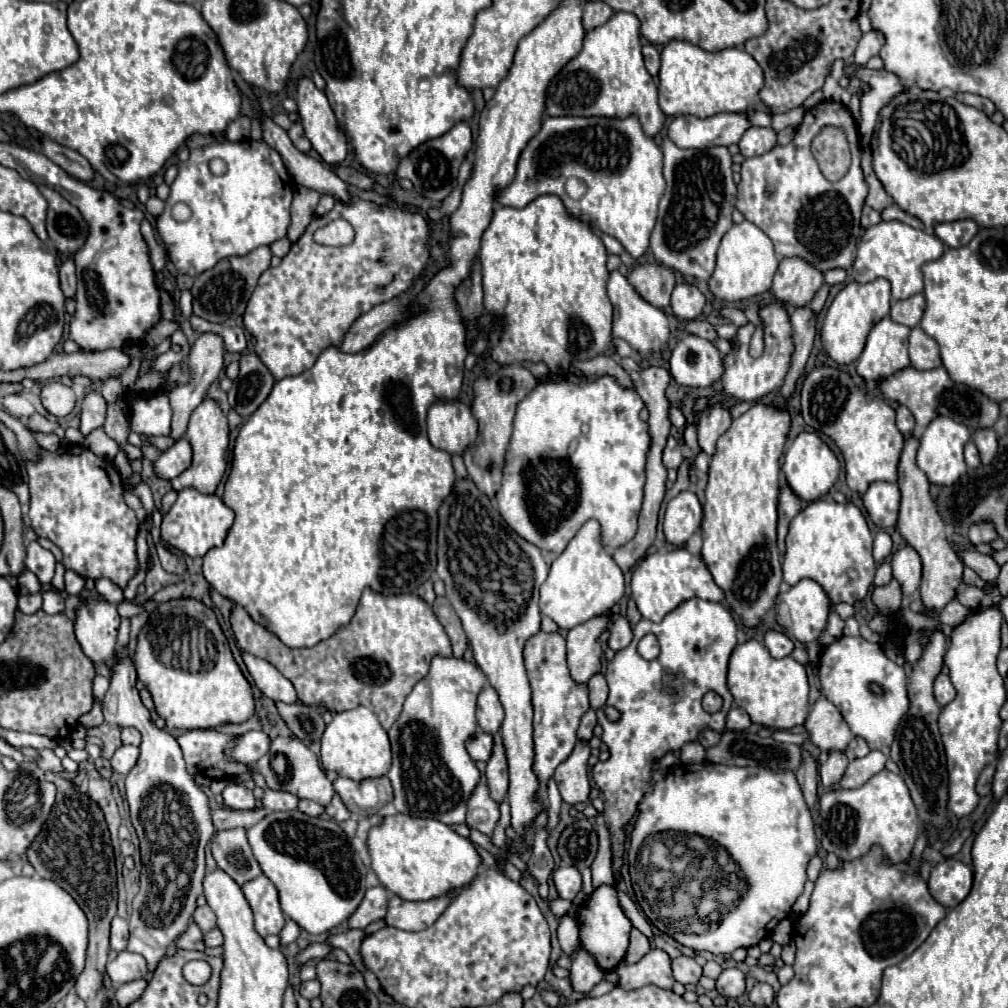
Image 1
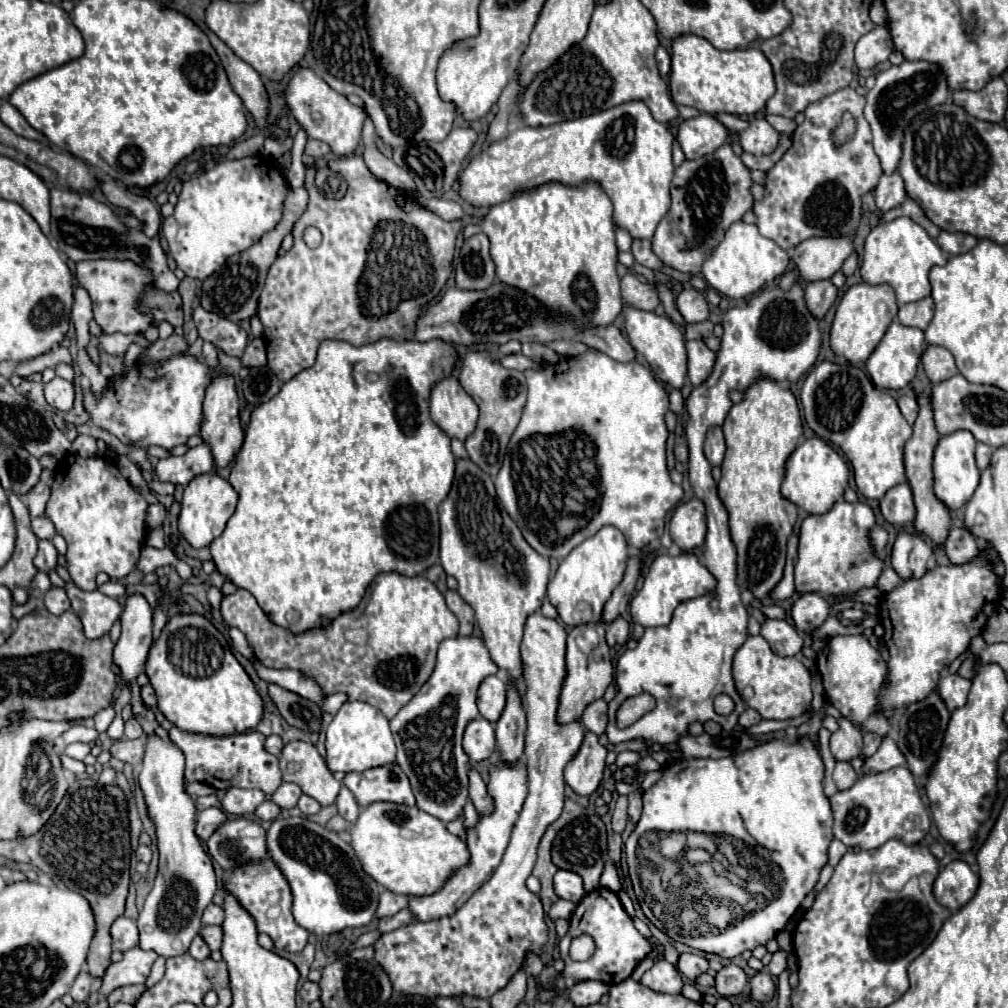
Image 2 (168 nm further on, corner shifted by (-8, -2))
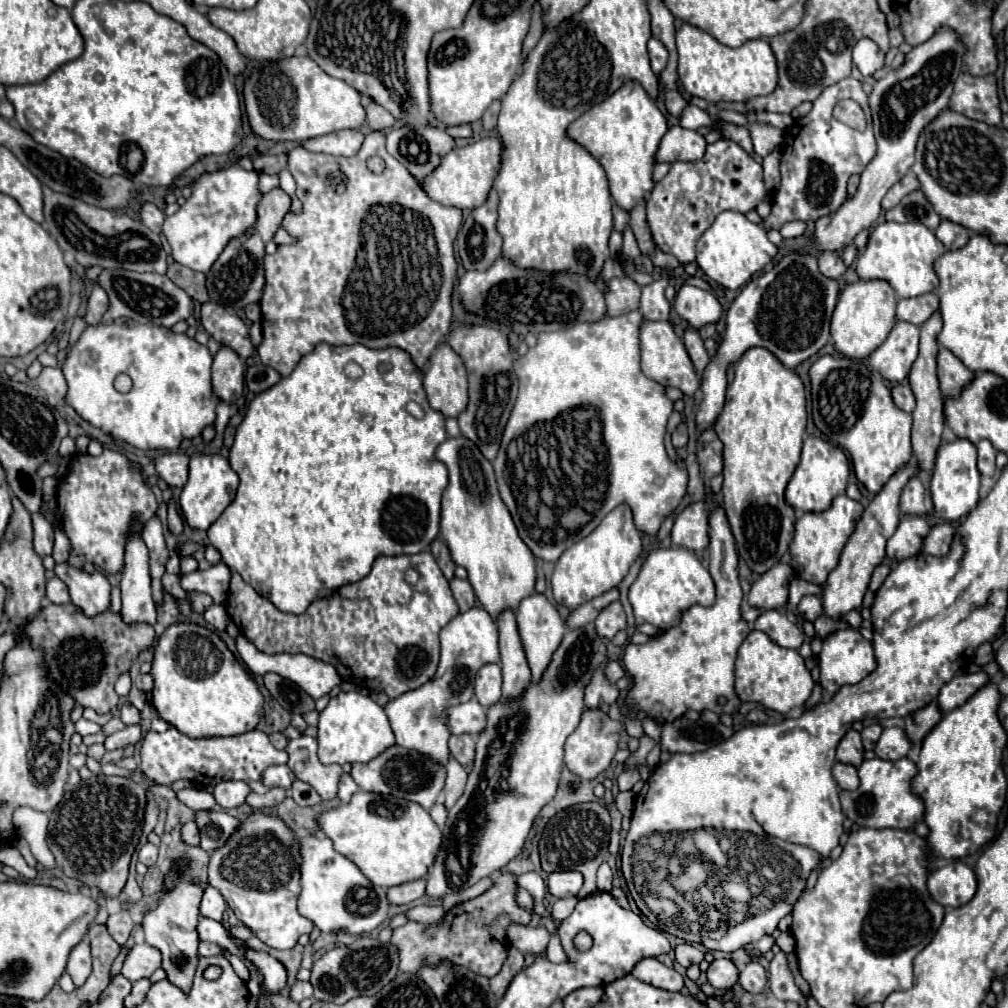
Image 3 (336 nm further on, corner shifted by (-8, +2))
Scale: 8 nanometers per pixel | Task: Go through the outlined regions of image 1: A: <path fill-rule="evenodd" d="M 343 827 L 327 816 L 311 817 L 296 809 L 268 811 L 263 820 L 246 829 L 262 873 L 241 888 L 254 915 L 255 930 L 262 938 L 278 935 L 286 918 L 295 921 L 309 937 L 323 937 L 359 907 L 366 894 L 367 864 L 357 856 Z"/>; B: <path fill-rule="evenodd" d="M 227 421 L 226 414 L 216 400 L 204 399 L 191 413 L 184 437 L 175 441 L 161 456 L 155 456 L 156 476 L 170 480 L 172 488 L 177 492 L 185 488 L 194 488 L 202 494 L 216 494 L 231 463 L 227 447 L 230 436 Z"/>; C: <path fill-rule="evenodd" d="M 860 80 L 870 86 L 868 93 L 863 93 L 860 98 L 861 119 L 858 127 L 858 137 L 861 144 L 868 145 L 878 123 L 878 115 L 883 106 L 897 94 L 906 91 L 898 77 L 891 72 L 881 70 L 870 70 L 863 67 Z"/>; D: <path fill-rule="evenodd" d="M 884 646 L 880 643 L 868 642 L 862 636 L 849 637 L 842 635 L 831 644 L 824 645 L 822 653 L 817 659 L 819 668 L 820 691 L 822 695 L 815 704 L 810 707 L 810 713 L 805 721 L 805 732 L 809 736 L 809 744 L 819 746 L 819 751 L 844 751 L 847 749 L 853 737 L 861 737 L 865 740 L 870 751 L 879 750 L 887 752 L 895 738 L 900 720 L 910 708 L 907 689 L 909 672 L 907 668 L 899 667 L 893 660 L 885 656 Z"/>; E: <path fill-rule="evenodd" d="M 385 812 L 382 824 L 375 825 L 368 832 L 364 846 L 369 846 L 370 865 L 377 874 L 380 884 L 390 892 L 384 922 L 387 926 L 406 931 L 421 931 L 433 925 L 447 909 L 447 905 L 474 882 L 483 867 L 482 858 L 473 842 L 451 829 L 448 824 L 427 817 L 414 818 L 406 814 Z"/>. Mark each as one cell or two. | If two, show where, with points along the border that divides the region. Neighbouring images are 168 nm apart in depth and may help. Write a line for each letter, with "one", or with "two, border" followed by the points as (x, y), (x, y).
A: two, border (261, 873), (274, 886), (277, 892), (279, 907), (287, 917)
B: two, border (184, 436), (190, 445), (191, 462), (170, 480)
C: one
D: two, border (821, 695), (824, 695), (835, 706), (854, 736)
E: two, border (457, 891), (454, 890), (438, 897), (416, 901), (391, 894)

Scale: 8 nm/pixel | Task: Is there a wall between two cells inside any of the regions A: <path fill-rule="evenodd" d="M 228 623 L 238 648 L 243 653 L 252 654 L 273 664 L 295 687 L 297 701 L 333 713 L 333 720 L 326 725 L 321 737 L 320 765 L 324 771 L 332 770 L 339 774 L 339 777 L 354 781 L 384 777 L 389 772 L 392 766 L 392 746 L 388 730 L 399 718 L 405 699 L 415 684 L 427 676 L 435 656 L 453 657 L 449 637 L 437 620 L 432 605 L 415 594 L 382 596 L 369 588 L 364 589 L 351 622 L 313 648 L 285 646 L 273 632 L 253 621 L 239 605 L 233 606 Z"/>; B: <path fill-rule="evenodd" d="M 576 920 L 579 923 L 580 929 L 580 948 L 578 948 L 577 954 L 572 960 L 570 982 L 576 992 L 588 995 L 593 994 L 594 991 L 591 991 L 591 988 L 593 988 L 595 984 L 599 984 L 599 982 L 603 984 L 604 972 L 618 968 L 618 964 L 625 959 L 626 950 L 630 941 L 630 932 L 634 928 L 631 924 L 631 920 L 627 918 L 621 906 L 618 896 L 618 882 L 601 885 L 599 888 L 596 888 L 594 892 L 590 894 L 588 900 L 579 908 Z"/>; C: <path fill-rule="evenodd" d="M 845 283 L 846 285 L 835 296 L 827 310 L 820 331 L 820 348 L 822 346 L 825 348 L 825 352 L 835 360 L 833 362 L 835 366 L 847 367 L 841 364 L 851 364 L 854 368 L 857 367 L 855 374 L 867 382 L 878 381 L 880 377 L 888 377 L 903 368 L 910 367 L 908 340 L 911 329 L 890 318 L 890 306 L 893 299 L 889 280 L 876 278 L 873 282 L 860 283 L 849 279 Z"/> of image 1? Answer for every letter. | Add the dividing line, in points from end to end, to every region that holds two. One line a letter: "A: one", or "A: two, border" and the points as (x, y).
A: two, border (333, 713), (344, 711), (357, 705), (364, 705), (374, 713), (380, 725), (387, 731)
B: two, border (580, 947), (584, 947), (604, 971)
C: two, border (889, 316), (883, 317), (868, 332), (863, 349), (854, 364)

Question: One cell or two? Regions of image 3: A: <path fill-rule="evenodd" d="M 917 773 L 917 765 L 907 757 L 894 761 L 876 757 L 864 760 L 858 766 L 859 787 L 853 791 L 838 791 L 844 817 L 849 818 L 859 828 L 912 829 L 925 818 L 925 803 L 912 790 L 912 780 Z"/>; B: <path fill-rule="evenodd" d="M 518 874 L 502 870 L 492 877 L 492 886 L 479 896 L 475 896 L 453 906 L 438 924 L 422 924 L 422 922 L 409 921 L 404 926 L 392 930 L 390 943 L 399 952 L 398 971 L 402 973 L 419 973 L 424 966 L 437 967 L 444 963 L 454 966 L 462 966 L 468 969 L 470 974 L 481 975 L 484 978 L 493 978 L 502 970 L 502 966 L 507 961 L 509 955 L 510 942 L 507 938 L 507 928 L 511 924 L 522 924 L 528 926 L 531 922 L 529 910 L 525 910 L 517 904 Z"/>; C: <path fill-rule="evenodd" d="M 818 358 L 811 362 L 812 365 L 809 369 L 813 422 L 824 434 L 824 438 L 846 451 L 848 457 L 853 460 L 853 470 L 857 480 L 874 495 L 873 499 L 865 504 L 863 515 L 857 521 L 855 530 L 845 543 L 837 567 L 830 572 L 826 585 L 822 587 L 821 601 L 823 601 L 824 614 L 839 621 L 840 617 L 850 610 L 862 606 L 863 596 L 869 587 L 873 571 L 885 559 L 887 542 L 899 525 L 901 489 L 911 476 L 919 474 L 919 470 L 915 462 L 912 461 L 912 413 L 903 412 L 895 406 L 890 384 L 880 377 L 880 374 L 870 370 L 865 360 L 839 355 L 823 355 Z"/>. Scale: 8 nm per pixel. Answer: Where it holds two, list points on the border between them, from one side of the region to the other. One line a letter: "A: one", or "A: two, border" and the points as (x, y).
A: one
B: one
C: two, border (912, 461), (897, 471), (874, 495)

